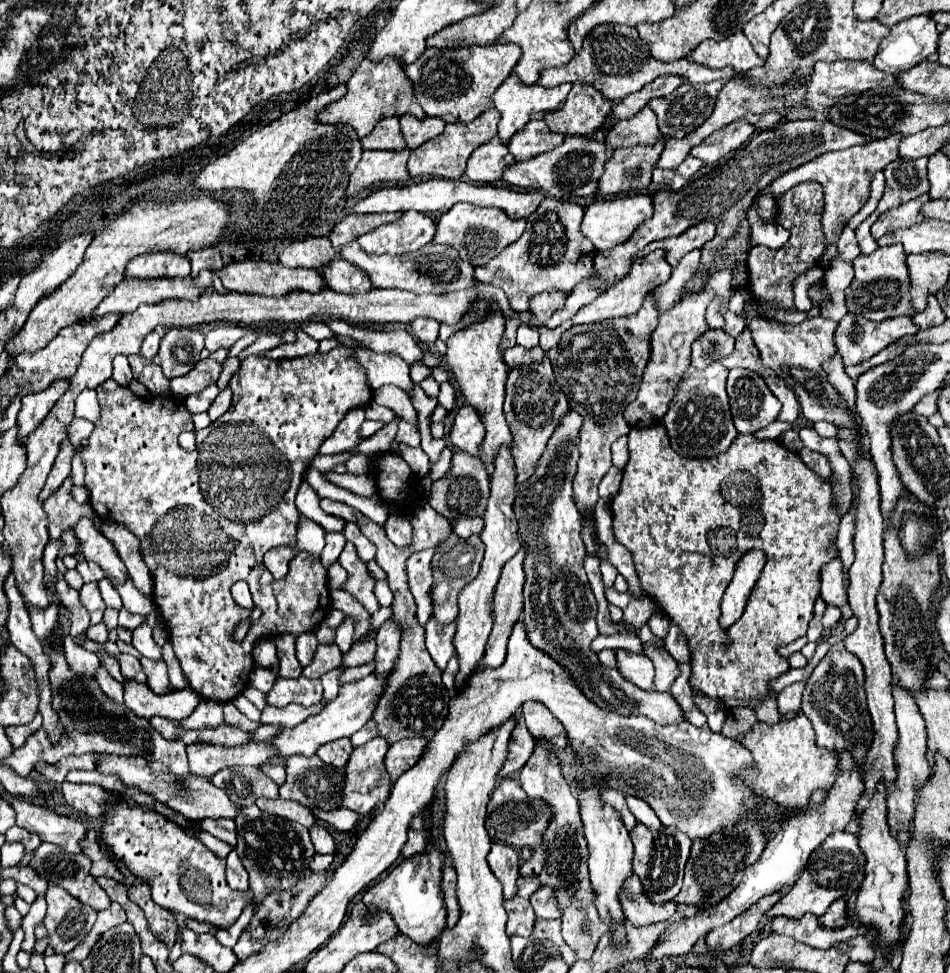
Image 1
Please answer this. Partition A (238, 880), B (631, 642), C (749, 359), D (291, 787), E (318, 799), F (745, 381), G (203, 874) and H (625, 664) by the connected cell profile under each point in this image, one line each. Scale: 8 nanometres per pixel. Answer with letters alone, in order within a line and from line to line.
A
B
C
D E
F
G
H

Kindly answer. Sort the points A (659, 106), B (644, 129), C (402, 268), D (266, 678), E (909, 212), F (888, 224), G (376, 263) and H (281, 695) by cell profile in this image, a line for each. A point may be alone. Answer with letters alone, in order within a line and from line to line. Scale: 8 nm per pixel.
A
B
C G
D
E F
H

